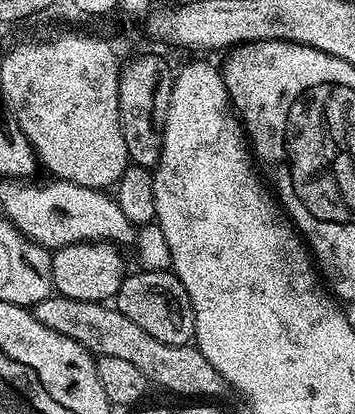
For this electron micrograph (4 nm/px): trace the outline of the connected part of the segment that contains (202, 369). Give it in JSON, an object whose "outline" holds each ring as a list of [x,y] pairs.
{"outline":[[[54,294],[33,305],[31,311],[34,318],[43,322],[43,326],[79,342],[94,357],[124,358],[126,362],[133,363],[143,370],[150,385],[157,387],[158,384],[177,396],[189,396],[185,398],[217,398],[213,396],[226,391],[227,385],[219,370],[215,370],[215,366],[211,366],[211,362],[207,362],[192,343],[171,346],[167,342],[159,342],[159,338],[151,338],[147,330],[135,326],[127,314],[108,303],[79,302],[75,298]]]}

